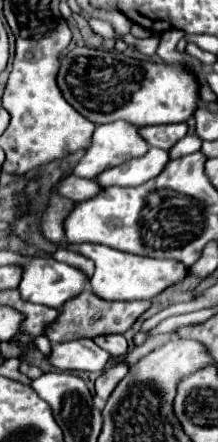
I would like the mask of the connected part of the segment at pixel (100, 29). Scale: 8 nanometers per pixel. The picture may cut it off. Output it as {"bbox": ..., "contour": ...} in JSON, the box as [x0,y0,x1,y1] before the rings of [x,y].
{"bbox":[89,19,119,39],"contour":[[[90,19],[89,25],[96,34],[102,36],[103,38],[109,39],[109,36],[119,36],[115,33],[110,23],[106,21],[100,21],[98,19]]]}

